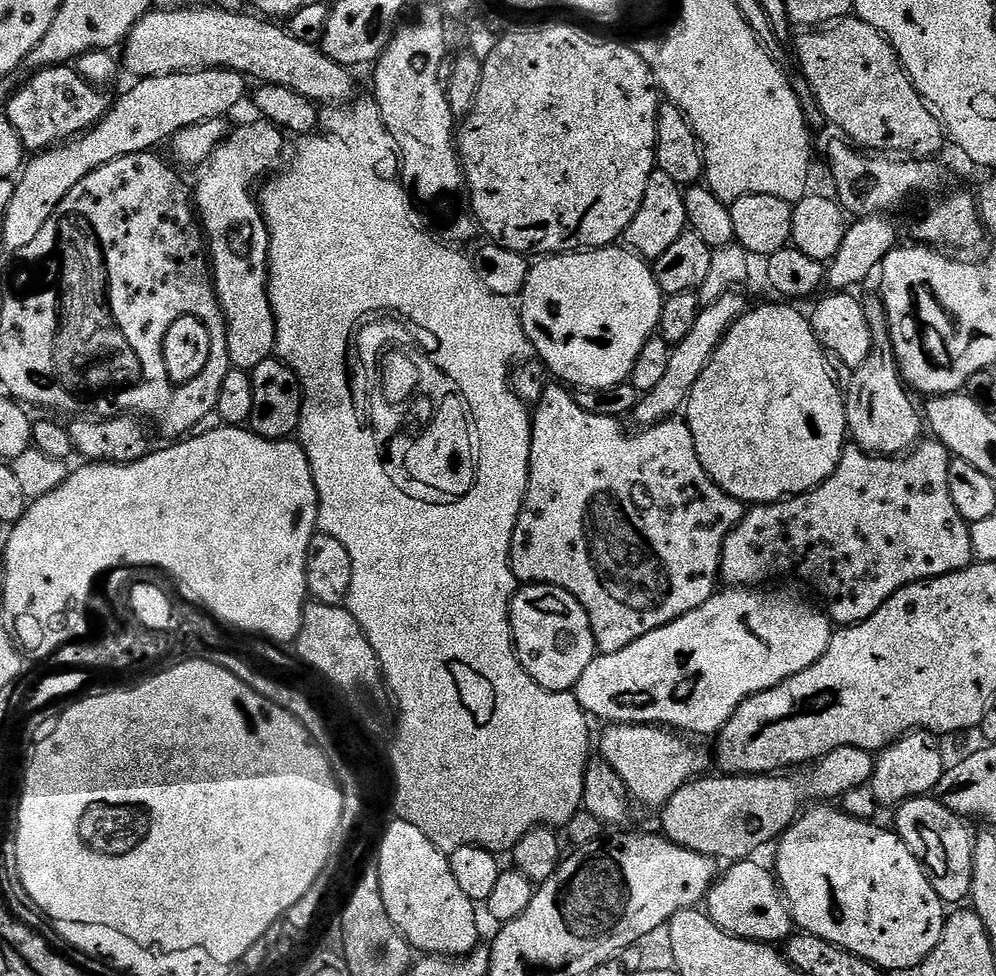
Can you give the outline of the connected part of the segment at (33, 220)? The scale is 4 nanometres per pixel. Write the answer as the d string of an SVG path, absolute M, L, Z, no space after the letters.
M201 68L195 72L145 76L135 83L129 92L114 100L95 128L57 147L37 152L25 163L15 181L16 189L10 198L10 206L2 218L6 251L18 254L30 246L42 226L50 222L50 214L58 210L62 198L66 198L66 194L70 194L86 174L126 154L155 149L155 144L171 141L184 128L227 117L227 112L243 98L246 80L229 68Z

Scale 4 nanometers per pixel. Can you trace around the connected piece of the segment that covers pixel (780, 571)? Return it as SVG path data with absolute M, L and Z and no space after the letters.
M935 438L921 439L915 447L899 456L877 456L859 446L845 447L834 474L830 474L830 478L826 478L826 482L822 482L814 490L803 492L800 496L789 496L788 499L778 500L774 504L758 504L745 511L743 518L733 526L732 533L724 539L720 580L728 586L764 586L771 576L784 576L787 572L793 572L798 579L809 580L816 587L817 594L824 599L823 607L833 625L847 626L860 624L873 616L894 593L902 590L907 584L917 584L920 580L934 580L937 576L945 576L968 567L974 560L972 530L968 521L960 517L958 510L954 510L954 498L950 498L949 459L949 451Z

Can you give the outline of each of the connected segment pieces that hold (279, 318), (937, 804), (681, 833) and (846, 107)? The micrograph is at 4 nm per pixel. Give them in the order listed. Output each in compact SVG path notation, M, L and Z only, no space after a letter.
M309 134L299 137L295 142L297 143L296 157L293 158L292 165L285 172L277 171L267 181L269 184L264 189L261 187L258 192L260 212L263 214L268 227L268 297L276 319L275 355L300 379L300 389L304 391L304 405L300 415L298 443L303 446L306 458L310 462L310 470L314 474L314 486L318 490L318 498L320 499L319 531L328 532L334 538L338 538L338 542L342 542L342 546L346 546L346 554L350 554L352 577L350 578L350 590L346 601L348 613L356 619L358 626L366 634L370 646L374 646L374 654L378 654L378 662L384 663L384 668L388 671L391 689L395 689L395 695L400 698L400 708L403 709L403 723L400 728L399 743L396 744L395 751L396 773L400 790L400 811L407 817L406 822L410 822L410 826L423 828L424 832L427 832L428 836L431 837L430 842L434 842L434 846L438 846L438 850L442 853L450 854L462 846L470 846L471 844L476 844L480 848L489 848L491 852L497 854L503 854L504 851L504 853L507 853L516 847L516 843L530 829L541 826L557 826L556 824L566 826L573 820L577 812L581 811L584 799L584 775L590 759L590 753L588 753L588 723L590 723L590 717L588 713L577 702L572 692L551 692L542 686L538 686L538 682L534 682L534 678L530 678L530 674L526 674L526 670L520 665L519 656L516 655L516 644L512 640L512 623L508 613L512 605L512 598L518 591L518 581L510 566L512 531L518 522L522 502L526 498L528 463L530 462L530 446L532 445L530 408L512 388L510 373L514 367L512 359L515 356L522 355L524 348L526 352L529 347L528 335L524 332L524 327L520 321L519 307L511 299L491 293L479 281L473 261L468 256L464 257L460 253L463 251L459 247L449 246L437 240L431 232L426 230L411 195L395 179L379 176L373 169L365 168L359 160L354 159L348 147L341 140L327 134Z
M931 795L908 800L899 805L895 812L894 831L902 838L902 842L906 842L910 854L914 854L914 858L918 858L918 862L924 867L930 886L934 886L934 894L938 894L945 905L963 905L970 897L972 885L974 832L964 825L967 823L961 817L942 806L942 802Z
M839 748L830 754L826 754L822 759L815 761L814 767L811 769L813 772L805 778L804 784L800 780L791 780L791 778L788 777L791 775L788 774L757 774L754 776L730 776L727 774L715 774L716 776L712 776L713 774L705 775L703 778L691 780L686 786L679 788L678 791L669 798L667 804L664 805L662 809L662 815L664 815L664 828L662 828L663 835L667 836L669 840L673 840L678 846L694 850L698 854L706 854L720 862L723 862L723 860L728 860L724 862L747 860L753 854L756 854L752 852L758 851L763 844L770 843L769 845L771 845L773 842L779 841L784 831L796 821L797 816L801 815L802 809L805 807L804 799L806 799L807 796L812 799L812 802L836 802L839 801L841 796L846 794L846 790L865 787L865 785L871 781L873 763L873 753L862 750L861 748Z
M845 18L833 23L830 30L808 30L800 35L804 36L795 37L799 71L808 81L811 95L816 98L816 108L824 111L825 118L837 124L851 143L864 150L883 150L888 154L915 153L920 158L935 157L936 151L946 144L946 133L936 113L917 92L891 42L874 30L874 26L859 18Z

